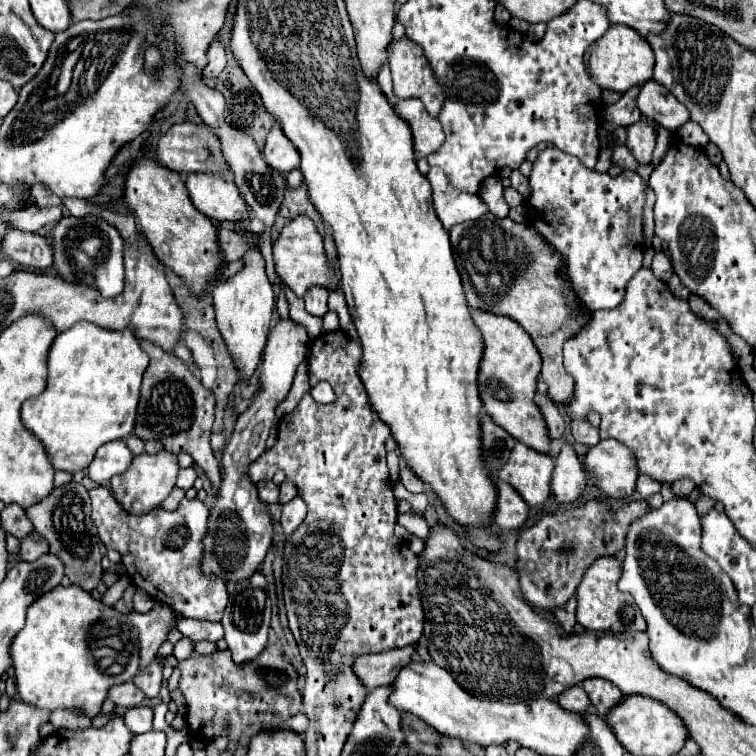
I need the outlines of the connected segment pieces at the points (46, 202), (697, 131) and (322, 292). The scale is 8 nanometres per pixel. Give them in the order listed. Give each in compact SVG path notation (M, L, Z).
M35 185L31 189L31 195L33 195L33 205L37 205L37 207L53 207L55 205L55 207L63 209L63 201L41 185Z
M687 121L679 131L677 131L677 137L679 141L683 143L689 143L691 147L699 147L703 149L707 143L709 143L709 137L705 135L705 131L699 127L699 123L695 121Z
M311 287L307 291L307 295L303 297L307 313L323 317L327 313L327 295L329 295L327 289L323 289L323 287Z

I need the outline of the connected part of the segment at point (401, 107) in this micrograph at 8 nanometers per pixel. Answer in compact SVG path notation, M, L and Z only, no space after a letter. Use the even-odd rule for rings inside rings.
M403 99L397 103L397 113L407 119L411 133L413 133L413 149L415 149L415 157L427 157L429 153L437 151L443 141L445 141L445 133L443 127L439 123L439 119L431 117L423 103L419 99Z

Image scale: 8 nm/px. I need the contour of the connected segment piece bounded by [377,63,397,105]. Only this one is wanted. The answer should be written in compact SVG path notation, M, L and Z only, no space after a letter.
M383 63L383 65L379 67L379 73L377 73L377 83L379 83L381 91L385 93L385 97L391 101L391 105L395 105L395 103L397 103L397 99L395 99L393 89L391 89L391 71L389 71L389 65L387 65L387 63Z

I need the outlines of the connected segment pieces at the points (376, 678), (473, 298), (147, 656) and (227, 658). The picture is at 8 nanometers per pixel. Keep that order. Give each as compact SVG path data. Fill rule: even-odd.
M415 645L385 651L385 653L361 655L355 659L351 667L357 679L363 683L363 687L367 687L367 691L373 691L375 687L389 685L391 679L397 677L399 669L411 661L413 651L415 651Z
M491 213L471 223L455 225L449 235L467 303L515 319L539 349L543 361L541 379L547 385L547 395L555 403L567 403L573 393L573 379L563 369L561 351L565 339L573 337L589 321L589 315L581 311L567 279L557 273L559 257L551 255L551 247L529 223L515 223L507 217L497 219ZM491 271L501 273L503 281L485 281Z
M161 603L143 615L129 613L129 623L139 633L139 671L145 671L155 661L161 643L167 639L169 625L175 625L175 617L177 613Z
M269 643L259 657L241 665L235 665L229 649L213 651L211 655L193 653L187 661L179 663L179 671L179 689L187 701L187 727L193 739L205 743L227 735L229 743L247 747L255 733L275 729L299 713L303 705L299 673L283 655L281 647L273 643Z

